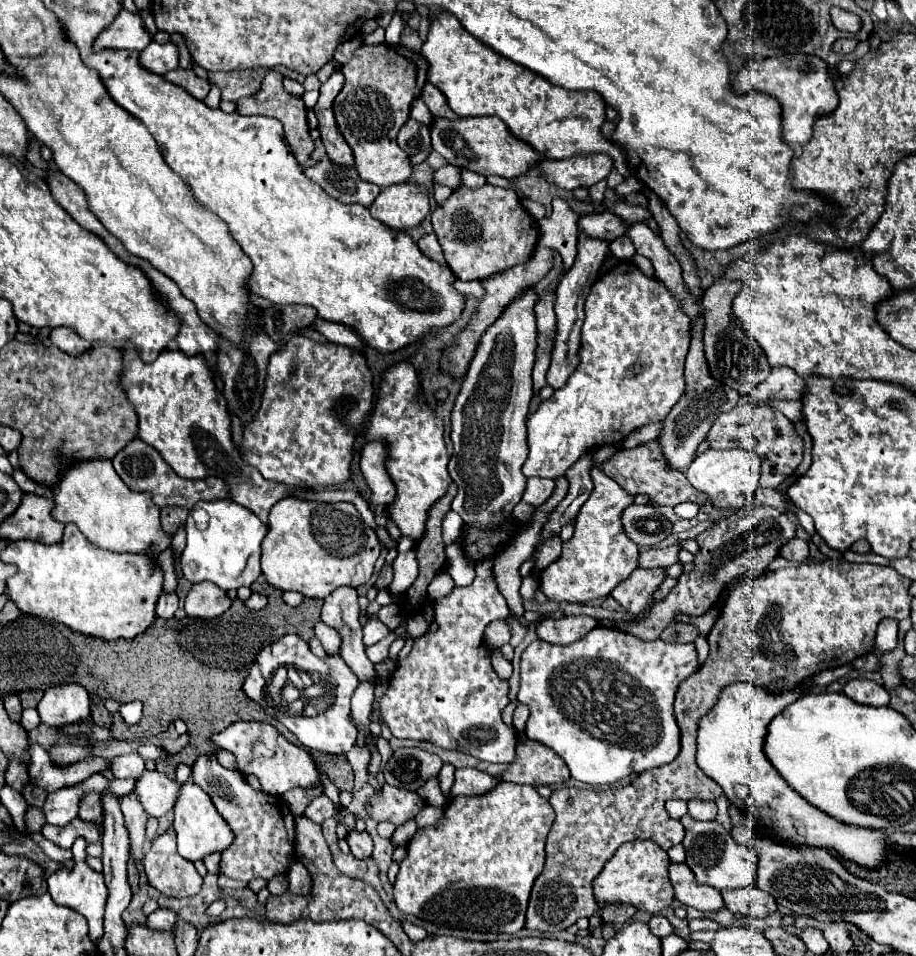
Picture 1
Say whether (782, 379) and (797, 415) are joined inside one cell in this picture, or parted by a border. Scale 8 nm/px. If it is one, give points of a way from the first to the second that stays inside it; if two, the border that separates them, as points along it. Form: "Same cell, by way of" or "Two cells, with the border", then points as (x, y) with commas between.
Two cells, with the border (770, 404), (770, 402), (774, 400), (777, 400), (778, 402), (786, 400), (802, 400)

